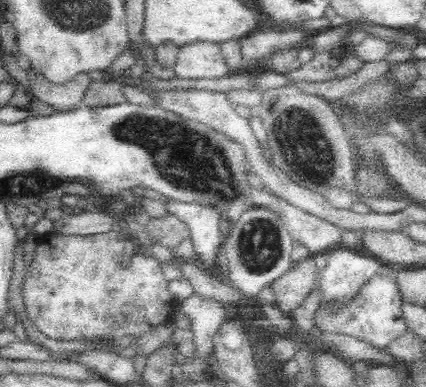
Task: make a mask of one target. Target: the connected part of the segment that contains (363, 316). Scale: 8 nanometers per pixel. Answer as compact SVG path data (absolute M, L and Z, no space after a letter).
M388 269L374 274L356 295L356 298L352 300L350 307L340 311L336 318L329 317L324 313L316 314L315 325L320 327L321 331L339 331L378 348L388 345L407 328L398 272Z

